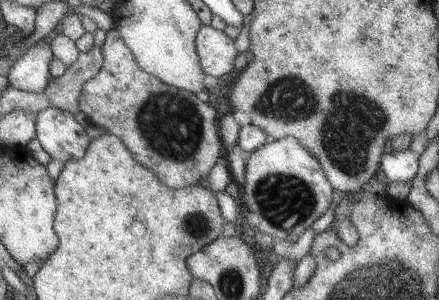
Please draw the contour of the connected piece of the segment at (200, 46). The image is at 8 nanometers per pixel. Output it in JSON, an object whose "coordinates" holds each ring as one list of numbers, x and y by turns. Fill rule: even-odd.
{"coordinates":[[204,26,195,37,195,50,199,54,203,74,218,78,224,78,224,74,233,70,232,62,238,54,232,40,212,26]]}

